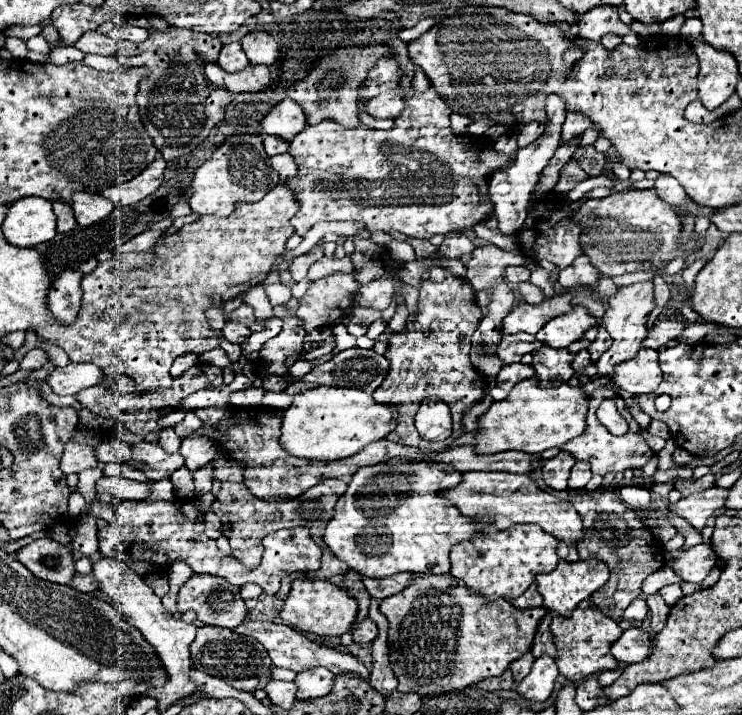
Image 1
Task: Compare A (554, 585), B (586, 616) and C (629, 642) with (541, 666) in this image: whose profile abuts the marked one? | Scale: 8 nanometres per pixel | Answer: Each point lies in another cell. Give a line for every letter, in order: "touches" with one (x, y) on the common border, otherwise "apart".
A: apart
B: touches (557, 667)
C: apart

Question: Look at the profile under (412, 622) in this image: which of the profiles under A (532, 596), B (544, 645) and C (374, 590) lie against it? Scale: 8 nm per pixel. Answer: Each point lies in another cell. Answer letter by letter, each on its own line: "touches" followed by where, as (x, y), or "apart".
A: touches (521, 608)
B: touches (537, 630)
C: touches (398, 592)

